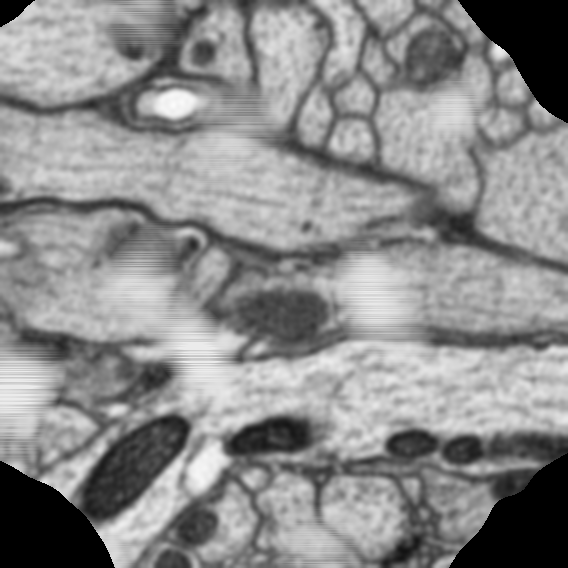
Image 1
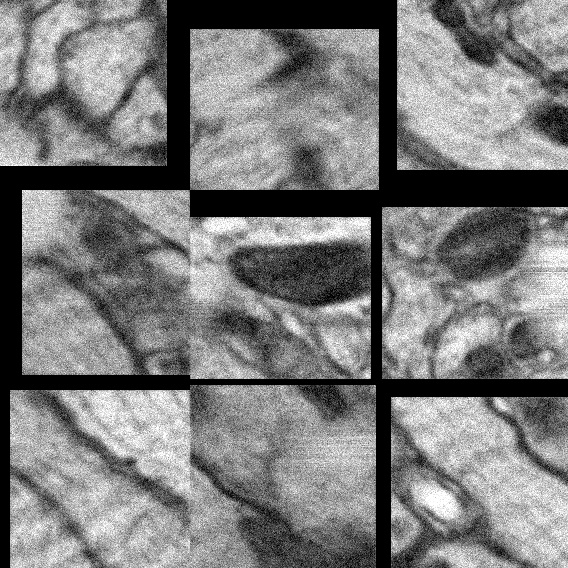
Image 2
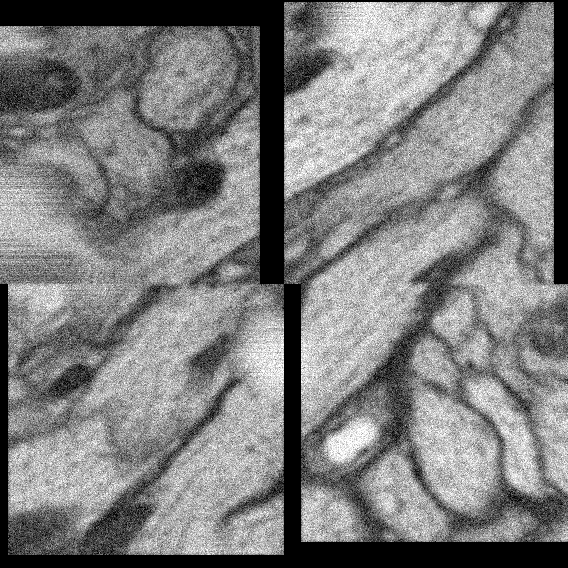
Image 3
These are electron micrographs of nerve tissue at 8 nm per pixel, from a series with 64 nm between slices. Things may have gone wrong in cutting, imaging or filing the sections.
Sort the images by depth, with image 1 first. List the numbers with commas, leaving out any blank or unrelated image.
1, 2, 3

